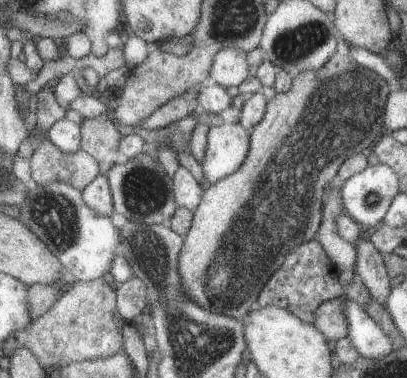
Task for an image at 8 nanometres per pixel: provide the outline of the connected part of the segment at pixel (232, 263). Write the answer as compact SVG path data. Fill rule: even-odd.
M336 51L320 70L300 72L300 74L293 77L293 85L289 91L277 93L272 100L267 102L264 118L249 131L250 150L247 160L242 163L242 166L236 172L205 188L199 207L193 212L192 226L188 234L183 237L184 244L182 254L179 256L179 271L183 289L191 299L194 299L213 313L224 313L241 320L251 312L252 308L257 306L259 292L266 286L265 282L276 274L276 270L280 268L280 265L284 264L285 256L292 250L292 247L304 244L312 239L316 240L315 236L319 235L319 228L323 226L323 208L326 192L330 188L330 184L335 180L339 168L351 156L362 153L362 150L374 145L378 138L386 132L383 123L383 112L389 93L389 84L383 81L376 73L359 65L352 57L342 55Z

